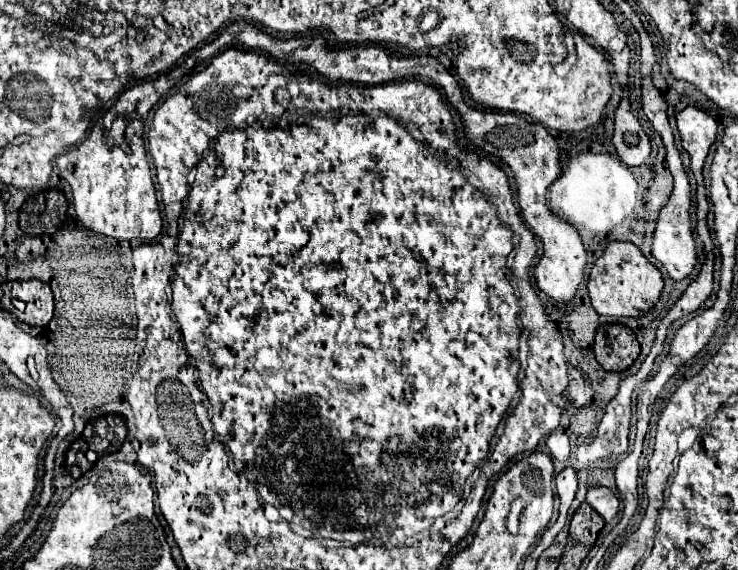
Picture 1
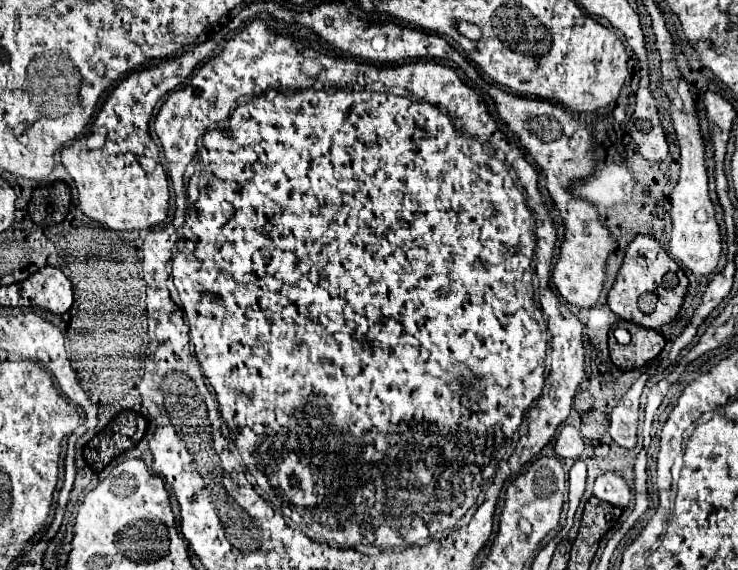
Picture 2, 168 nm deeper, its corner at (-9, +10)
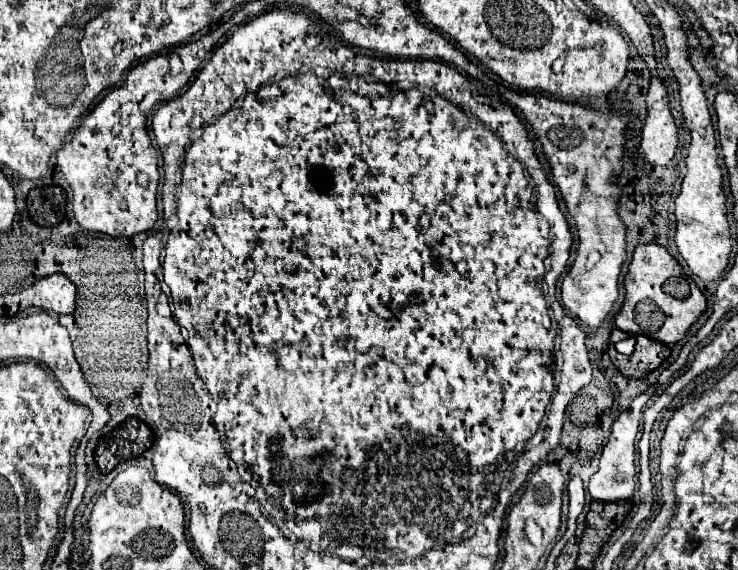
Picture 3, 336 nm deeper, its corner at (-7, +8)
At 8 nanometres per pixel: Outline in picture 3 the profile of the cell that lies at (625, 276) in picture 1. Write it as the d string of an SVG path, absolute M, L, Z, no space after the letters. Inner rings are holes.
M655 243L639 245L635 249L629 273L625 275L625 291L625 303L615 315L615 327L631 335L645 335L665 345L681 341L707 309L707 299L695 281L683 273L677 259L671 257L665 247Z

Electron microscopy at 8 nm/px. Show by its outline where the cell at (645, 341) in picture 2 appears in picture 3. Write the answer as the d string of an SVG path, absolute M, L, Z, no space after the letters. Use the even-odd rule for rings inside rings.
M637 335L635 337L635 351L631 357L627 355L621 355L615 351L613 343L609 347L609 357L613 361L613 365L625 375L625 377L631 377L631 379L643 379L647 377L653 369L657 369L667 357L671 355L669 347L661 345L661 343L655 343L653 339L647 339L643 335Z

